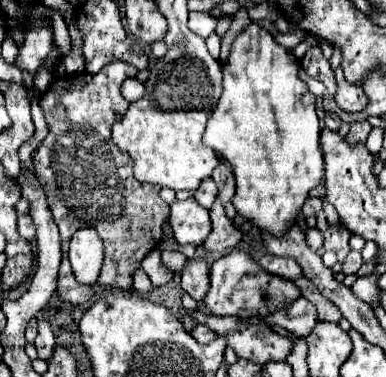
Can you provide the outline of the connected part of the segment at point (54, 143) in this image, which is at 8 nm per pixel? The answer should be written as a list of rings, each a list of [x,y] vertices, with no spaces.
[[[115,60],[93,76],[85,72],[73,74],[73,78],[57,78],[57,84],[51,84],[41,96],[41,106],[47,112],[45,116],[51,130],[33,152],[33,166],[45,186],[49,208],[61,232],[63,260],[59,266],[57,294],[71,304],[85,304],[95,296],[93,286],[79,284],[73,278],[67,260],[69,240],[81,224],[95,228],[105,244],[105,262],[95,284],[105,290],[131,290],[133,272],[141,268],[143,258],[159,246],[163,226],[169,222],[169,204],[159,196],[161,186],[137,182],[133,178],[133,160],[111,140],[111,126],[127,110],[119,90],[121,82],[135,74],[135,66]]]

